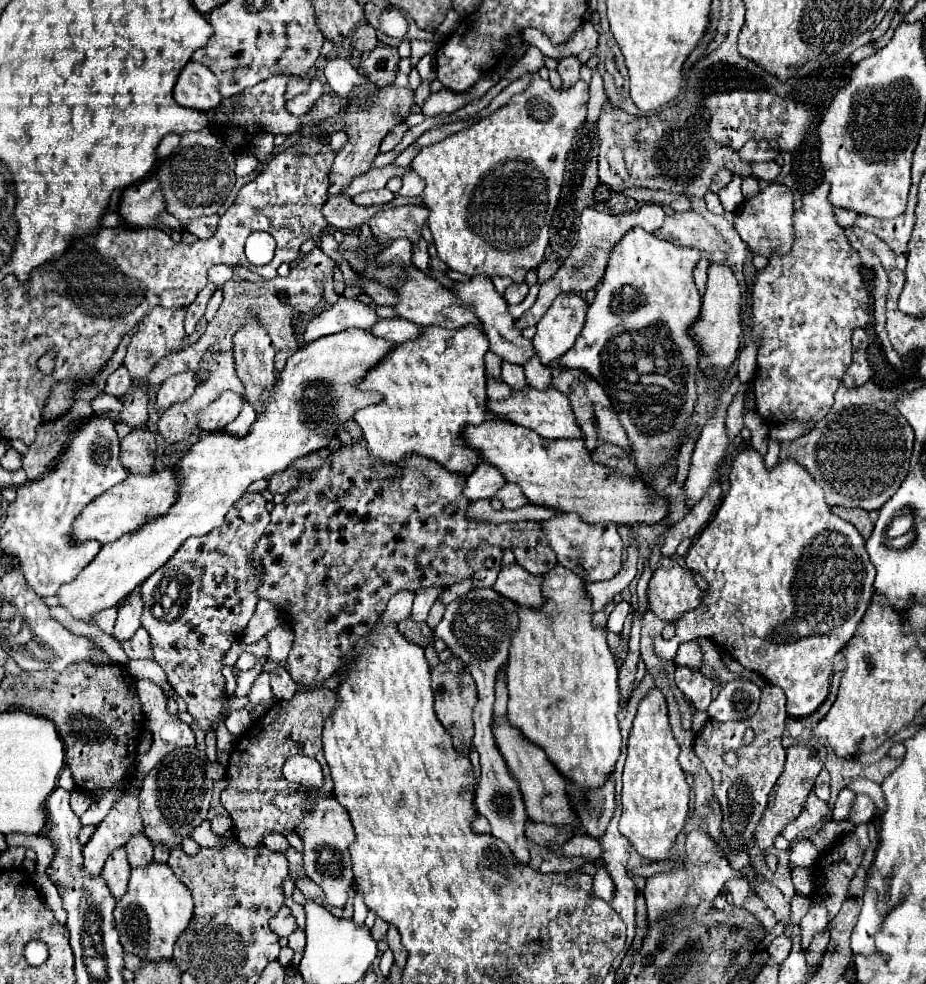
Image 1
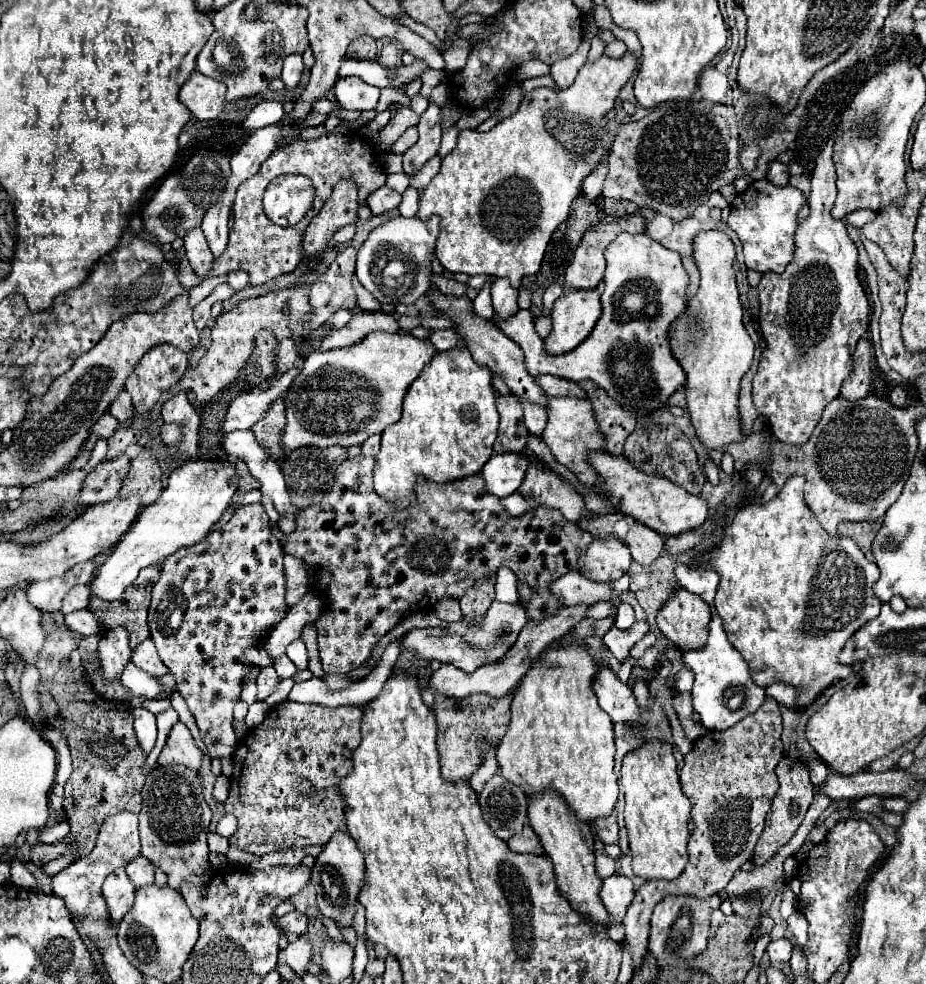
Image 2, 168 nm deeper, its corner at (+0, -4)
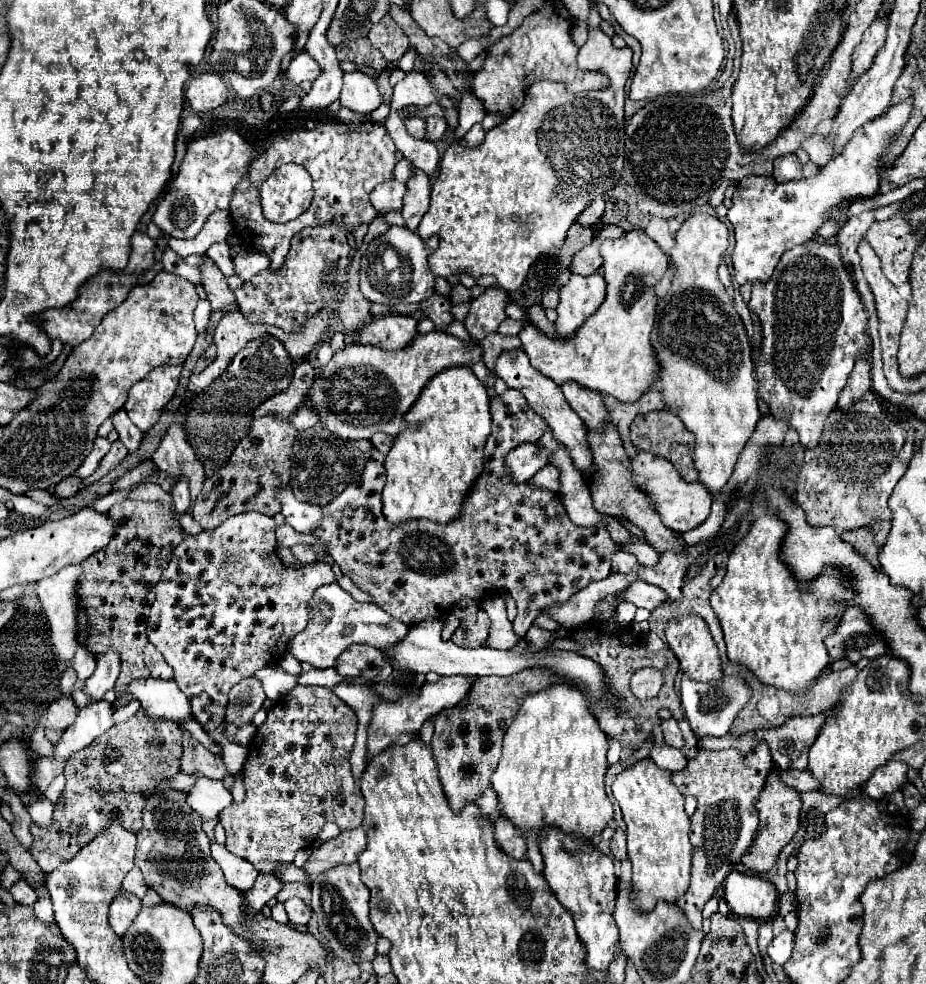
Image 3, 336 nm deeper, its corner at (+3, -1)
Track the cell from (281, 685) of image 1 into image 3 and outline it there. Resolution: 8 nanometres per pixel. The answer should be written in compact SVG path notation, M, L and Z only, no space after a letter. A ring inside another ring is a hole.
M247 678L233 686L229 692L229 704L227 704L227 720L239 724L251 722L253 714L263 706L265 692L257 678Z

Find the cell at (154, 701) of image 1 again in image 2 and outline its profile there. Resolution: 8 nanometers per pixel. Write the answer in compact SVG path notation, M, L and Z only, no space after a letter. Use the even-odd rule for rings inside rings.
M176 723L168 735L168 741L158 759L160 765L186 765L190 769L200 769L202 751L196 747L194 737L190 735L184 723Z

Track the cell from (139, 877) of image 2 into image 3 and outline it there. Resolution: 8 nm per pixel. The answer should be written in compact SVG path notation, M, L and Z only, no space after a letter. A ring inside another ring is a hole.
M133 868L133 870L125 876L123 888L129 890L129 892L133 892L137 898L143 898L143 896L145 896L147 884L145 884L145 878L143 878L143 874L141 874L139 868Z

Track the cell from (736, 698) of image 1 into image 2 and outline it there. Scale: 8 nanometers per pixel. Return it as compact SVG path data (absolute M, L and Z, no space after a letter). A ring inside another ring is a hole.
M712 609L710 637L708 637L706 647L700 651L682 653L682 661L684 661L684 667L694 673L694 685L690 691L692 707L700 715L700 723L708 731L726 731L726 729L734 727L740 719L754 713L766 699L766 689L758 687L752 681L746 661L728 643L726 633L722 629L722 619L714 609Z

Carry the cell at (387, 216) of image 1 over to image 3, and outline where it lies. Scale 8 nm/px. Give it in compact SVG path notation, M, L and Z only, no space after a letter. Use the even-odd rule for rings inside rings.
M391 226L385 234L377 236L361 256L359 286L363 296L371 302L381 304L411 304L429 298L429 294L433 294L435 274L431 272L427 258L429 254L433 254L433 250L437 250L437 246L439 236L423 240L407 226Z

